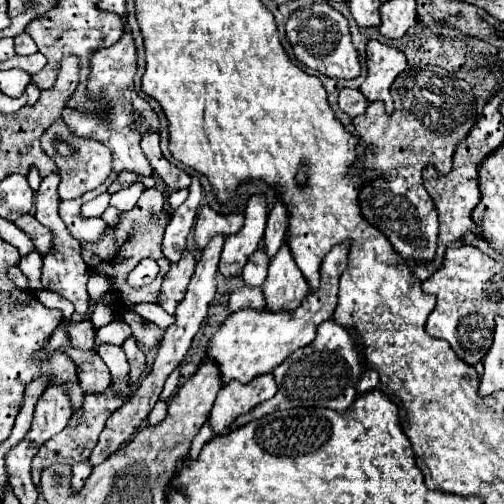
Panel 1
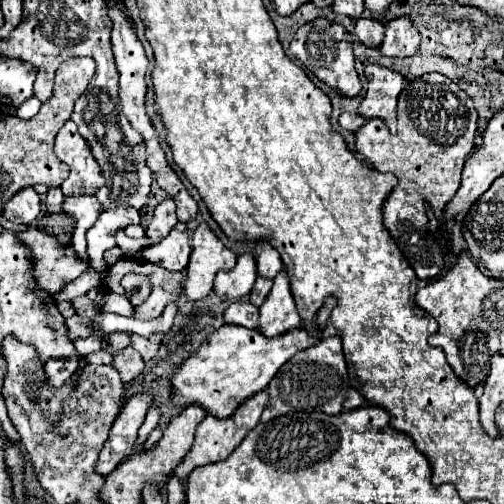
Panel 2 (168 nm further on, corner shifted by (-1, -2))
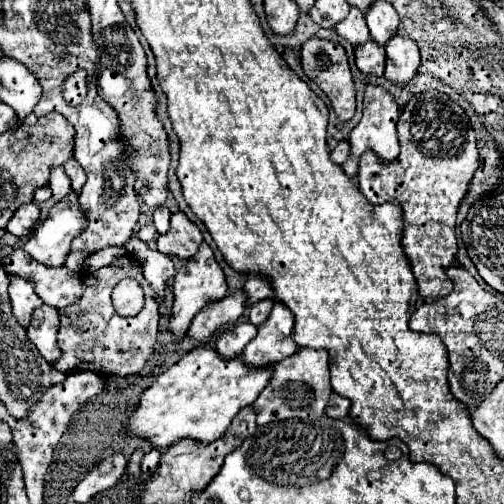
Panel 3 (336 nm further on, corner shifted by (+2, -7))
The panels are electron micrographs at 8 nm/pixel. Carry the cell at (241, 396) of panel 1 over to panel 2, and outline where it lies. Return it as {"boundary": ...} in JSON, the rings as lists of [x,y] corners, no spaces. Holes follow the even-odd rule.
{"boundary":[[[260,391],[258,395],[254,395],[254,397],[250,397],[248,401],[244,401],[244,403],[236,409],[236,413],[230,415],[228,419],[216,419],[216,417],[206,415],[204,421],[202,421],[202,423],[198,425],[198,429],[196,429],[196,439],[194,439],[190,451],[186,453],[186,457],[182,459],[182,463],[180,463],[172,473],[174,473],[176,477],[180,477],[182,483],[186,483],[188,473],[190,473],[192,469],[226,459],[226,457],[242,443],[242,439],[246,437],[246,433],[258,425],[260,415],[262,415],[266,403],[268,403],[268,393],[266,393],[266,391]]]}

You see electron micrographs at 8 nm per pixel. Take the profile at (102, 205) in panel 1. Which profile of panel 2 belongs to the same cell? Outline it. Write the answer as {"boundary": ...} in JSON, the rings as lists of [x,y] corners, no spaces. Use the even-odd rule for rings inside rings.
{"boundary":[[[82,195],[82,197],[64,197],[64,211],[68,211],[74,221],[76,221],[76,231],[72,235],[72,247],[84,255],[86,253],[86,231],[96,223],[100,215],[98,199],[92,195]]]}

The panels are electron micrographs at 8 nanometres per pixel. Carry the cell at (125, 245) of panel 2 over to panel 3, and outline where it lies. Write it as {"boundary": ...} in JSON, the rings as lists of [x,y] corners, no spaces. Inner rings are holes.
{"boundary":[[[175,210],[171,212],[169,232],[157,238],[157,250],[165,256],[189,260],[197,252],[201,242],[203,242],[201,230],[181,210]]]}

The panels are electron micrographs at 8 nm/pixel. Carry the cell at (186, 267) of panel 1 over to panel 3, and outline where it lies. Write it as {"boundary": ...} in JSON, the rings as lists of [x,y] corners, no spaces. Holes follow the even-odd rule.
{"boundary":[[[115,258],[113,264],[99,270],[88,270],[85,279],[85,292],[83,300],[79,304],[73,304],[71,308],[63,308],[59,312],[61,326],[59,326],[59,348],[63,350],[61,360],[55,364],[59,372],[73,372],[73,370],[93,370],[103,376],[129,376],[137,374],[149,356],[153,354],[153,346],[157,342],[159,334],[159,312],[157,302],[151,290],[151,284],[145,280],[143,270],[139,266],[127,266],[133,260],[121,260]],[[124,276],[131,276],[141,282],[145,290],[145,306],[143,310],[133,318],[123,318],[113,310],[111,294],[113,288]]]}

